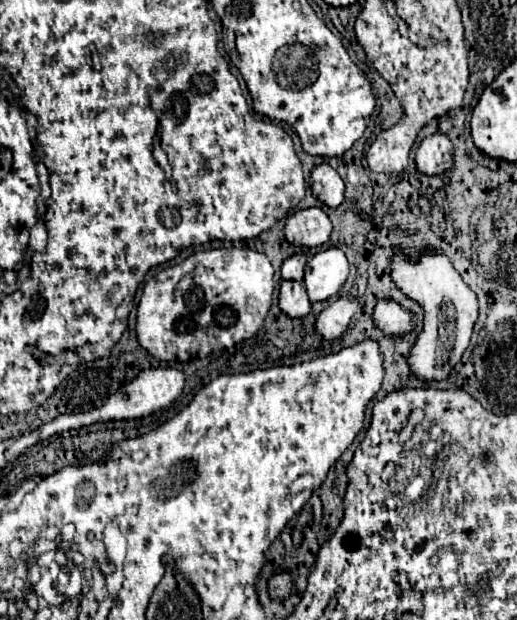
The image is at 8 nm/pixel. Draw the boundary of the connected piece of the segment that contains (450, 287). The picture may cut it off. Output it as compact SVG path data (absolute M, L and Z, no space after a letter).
M397 254L393 258L391 278L409 298L419 302L425 310L423 332L417 336L409 356L409 366L413 374L417 374L423 380L447 378L453 366L461 360L465 348L469 346L469 338L477 322L477 296L461 280L459 272L443 254L423 254L419 262L411 262L409 258Z

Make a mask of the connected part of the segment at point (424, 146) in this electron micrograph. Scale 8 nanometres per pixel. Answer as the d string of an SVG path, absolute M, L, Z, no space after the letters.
M445 134L427 136L417 148L415 164L417 164L417 170L427 174L427 176L447 172L453 166L453 144L451 144L451 140Z

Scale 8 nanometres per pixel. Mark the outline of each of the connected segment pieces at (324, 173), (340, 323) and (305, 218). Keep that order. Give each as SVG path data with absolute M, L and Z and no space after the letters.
M321 164L311 172L311 192L321 204L335 208L343 202L345 184L337 170L333 170L329 164Z
M345 296L337 298L329 308L325 308L317 316L317 320L315 320L315 332L323 340L327 340L327 342L343 336L345 330L347 330L349 320L353 318L353 314L357 310L361 310L361 304L357 302L357 298L349 298L349 300Z
M317 206L297 210L285 222L285 236L295 246L307 246L307 248L323 246L331 236L331 220Z

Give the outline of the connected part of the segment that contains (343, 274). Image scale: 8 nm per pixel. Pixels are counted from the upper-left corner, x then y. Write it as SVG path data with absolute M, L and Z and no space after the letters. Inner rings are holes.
M327 248L317 252L305 268L303 284L311 302L329 300L339 292L349 276L349 262L339 248Z

